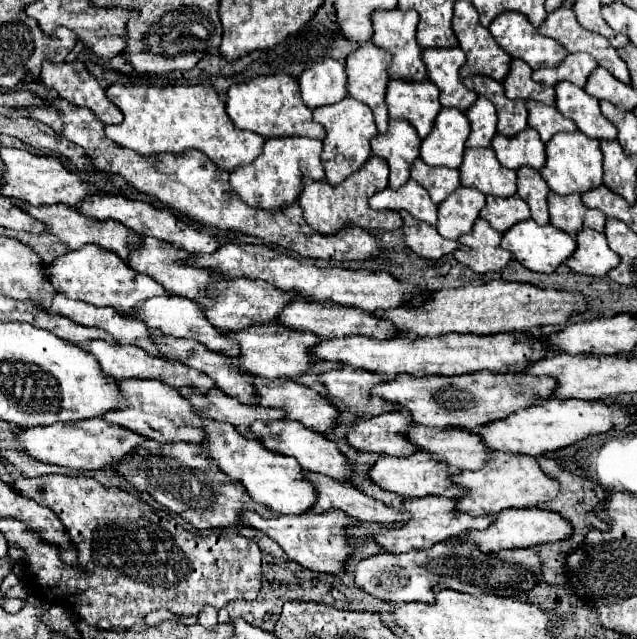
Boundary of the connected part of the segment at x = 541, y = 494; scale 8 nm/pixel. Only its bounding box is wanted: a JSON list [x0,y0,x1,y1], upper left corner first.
[450,452,558,516]

